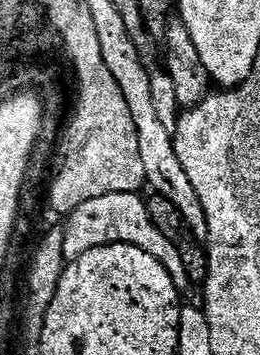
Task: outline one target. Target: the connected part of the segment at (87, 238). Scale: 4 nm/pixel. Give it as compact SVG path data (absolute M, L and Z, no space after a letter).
M109 194L96 196L96 200L88 200L88 204L80 204L65 219L64 225L64 256L67 263L76 261L84 252L92 252L92 248L111 246L112 244L128 244L140 248L140 252L148 252L148 256L156 256L160 264L172 276L172 280L180 287L191 285L188 272L184 268L184 260L180 260L178 246L156 224L152 224L150 207L145 201L141 202L138 194Z

